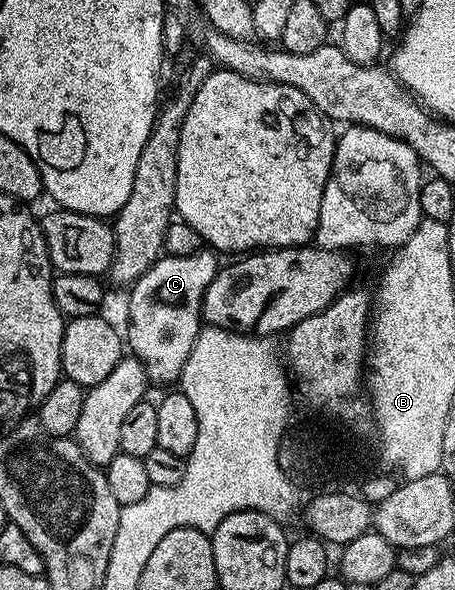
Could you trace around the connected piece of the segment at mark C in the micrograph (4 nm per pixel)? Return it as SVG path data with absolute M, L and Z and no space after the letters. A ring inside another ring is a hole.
M202 249L187 257L175 257L162 254L154 261L151 269L143 273L137 282L128 288L129 291L129 335L127 331L127 347L132 358L139 360L147 373L150 384L176 384L183 373L183 365L187 365L187 357L191 357L191 349L195 345L195 337L199 337L203 326L201 302L207 285L216 277L219 270L218 256L212 250Z

